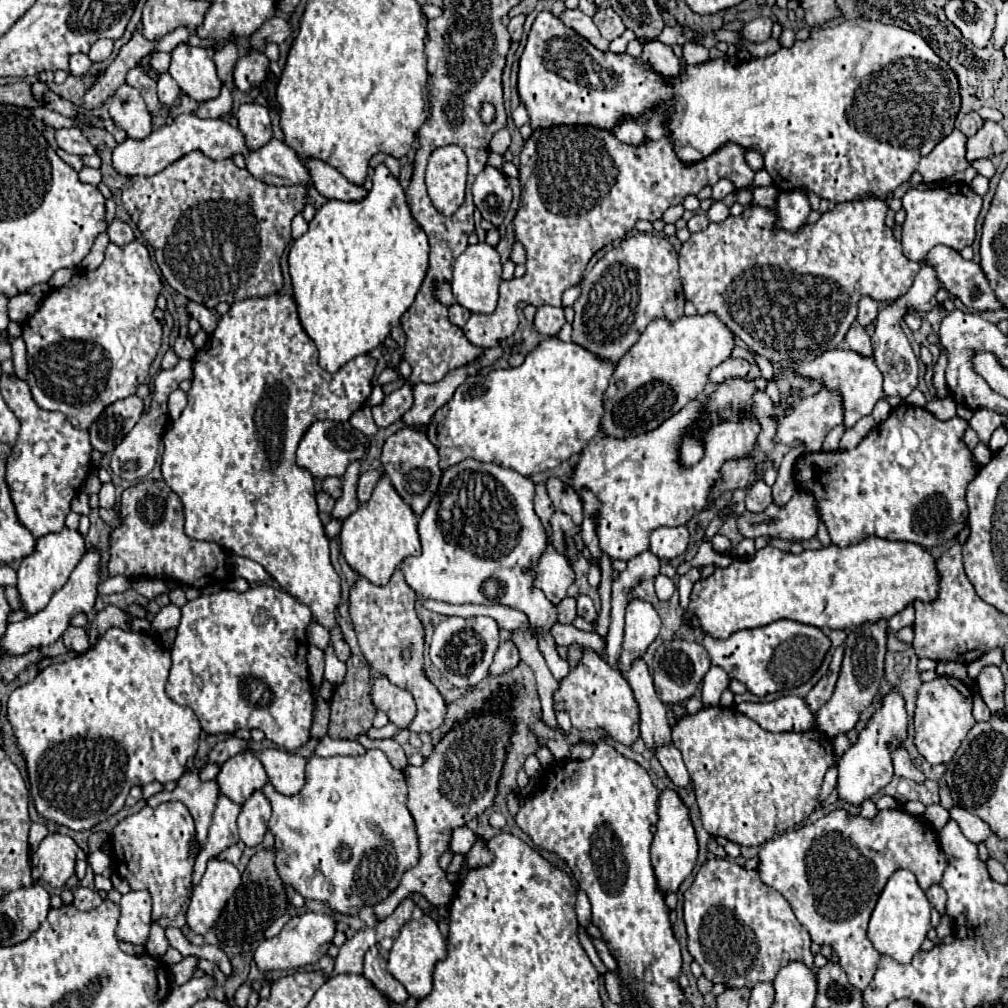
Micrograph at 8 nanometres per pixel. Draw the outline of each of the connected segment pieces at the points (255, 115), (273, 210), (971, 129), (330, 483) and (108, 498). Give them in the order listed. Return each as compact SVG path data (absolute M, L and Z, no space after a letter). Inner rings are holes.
M246 103L236 111L236 117L248 151L256 151L272 139L270 113L266 107L258 103Z
M190 151L152 177L130 177L122 189L122 203L142 237L152 245L164 279L190 301L214 309L220 301L236 303L250 297L268 297L282 289L280 257L292 241L290 221L304 209L308 187L270 187L240 169L232 159L214 161L202 151Z
M970 111L962 121L960 121L960 131L966 135L966 137L972 137L978 129L982 127L982 117L976 113L976 111Z
M326 477L322 489L324 489L328 495L332 495L334 499L340 499L340 495L342 495L342 481L340 481L338 477Z
M102 483L102 489L100 489L98 497L100 497L100 507L104 507L104 509L114 507L114 503L116 503L114 485L112 485L112 483Z

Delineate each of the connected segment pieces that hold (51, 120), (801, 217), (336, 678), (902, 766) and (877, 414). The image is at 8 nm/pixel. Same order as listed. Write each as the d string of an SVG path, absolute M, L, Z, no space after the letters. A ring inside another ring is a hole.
M26 107L26 109L28 109L36 119L40 119L40 121L44 121L44 123L56 127L56 129L58 129L58 127L70 127L70 125L78 127L74 121L70 121L70 117L64 117L64 115L52 111L52 109L48 109L48 107Z
M800 191L780 193L776 203L776 215L778 215L778 221L774 223L774 227L794 233L806 223L810 215L810 203L806 195Z
M330 645L328 651L326 651L326 671L324 671L324 677L332 685L340 685L344 681L344 675L346 675L346 665L334 657L332 645Z
M902 747L902 749L896 749L896 751L894 751L894 769L896 769L896 775L914 779L916 783L924 783L926 777L922 775L922 771L910 763L908 755L900 755L900 753L906 753L906 749Z
M882 399L882 401L876 403L876 407L874 407L874 411L872 411L872 417L874 417L876 423L882 423L882 421L890 415L890 411L892 411L890 403L888 403L886 399Z

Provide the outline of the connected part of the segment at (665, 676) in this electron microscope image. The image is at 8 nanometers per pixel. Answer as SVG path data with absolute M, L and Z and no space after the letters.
M672 639L672 641L664 641L656 649L652 669L654 669L654 685L656 685L660 701L666 705L674 705L674 703L682 703L682 701L690 699L694 695L694 691L702 683L706 671L710 669L710 657L708 657L706 649L696 641Z

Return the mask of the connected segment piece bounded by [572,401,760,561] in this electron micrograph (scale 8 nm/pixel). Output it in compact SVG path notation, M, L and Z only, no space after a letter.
M690 401L682 411L666 419L658 429L628 437L626 441L618 441L612 437L596 437L588 443L578 461L574 465L574 489L588 487L602 501L598 523L600 547L612 559L628 561L648 549L648 537L658 527L678 527L686 525L688 519L698 515L702 509L710 505L706 489L710 489L710 481L714 481L714 473L722 467L726 457L738 457L738 453L750 453L756 449L758 437L758 421L746 417L746 421L730 423L724 421L720 425L712 425L710 431L704 433L706 455L700 463L690 469L680 467L680 441L686 431L696 423L702 411L702 401Z

